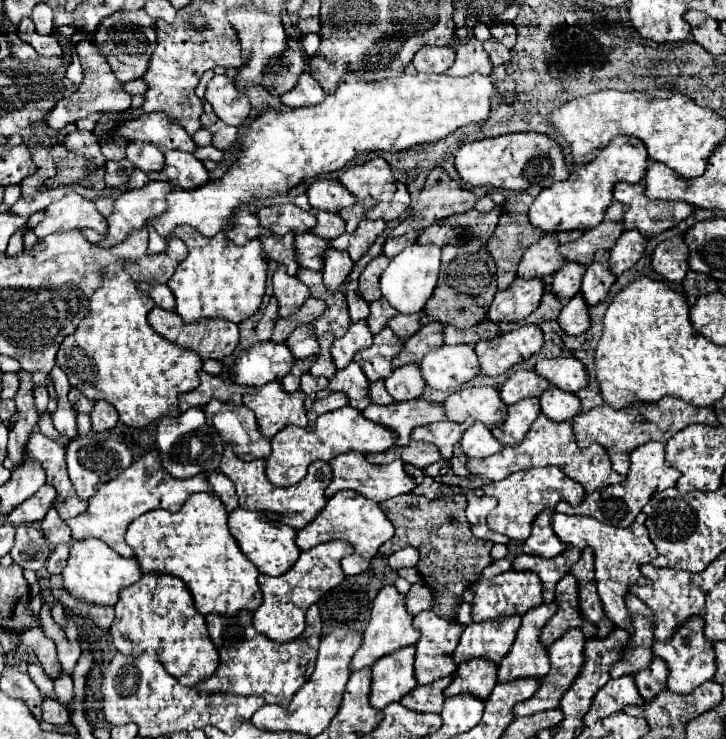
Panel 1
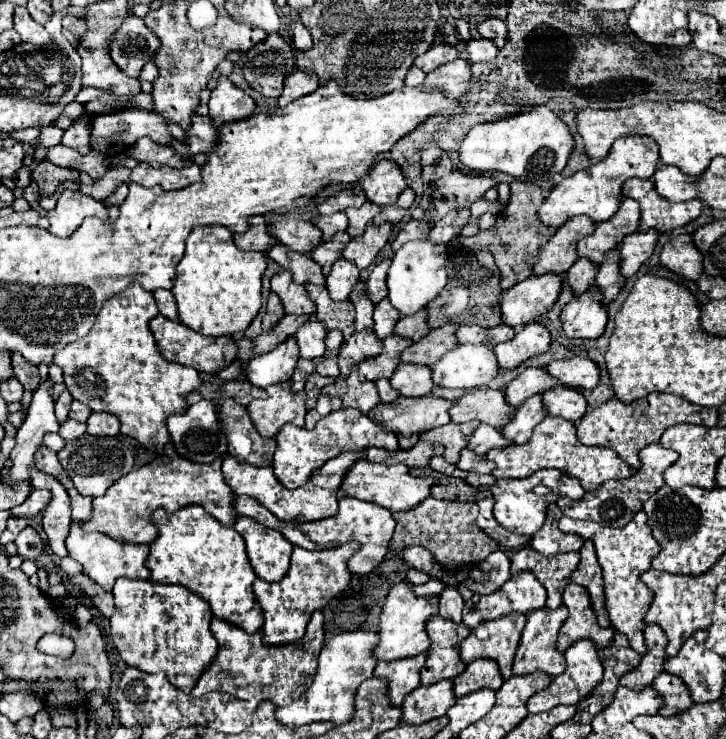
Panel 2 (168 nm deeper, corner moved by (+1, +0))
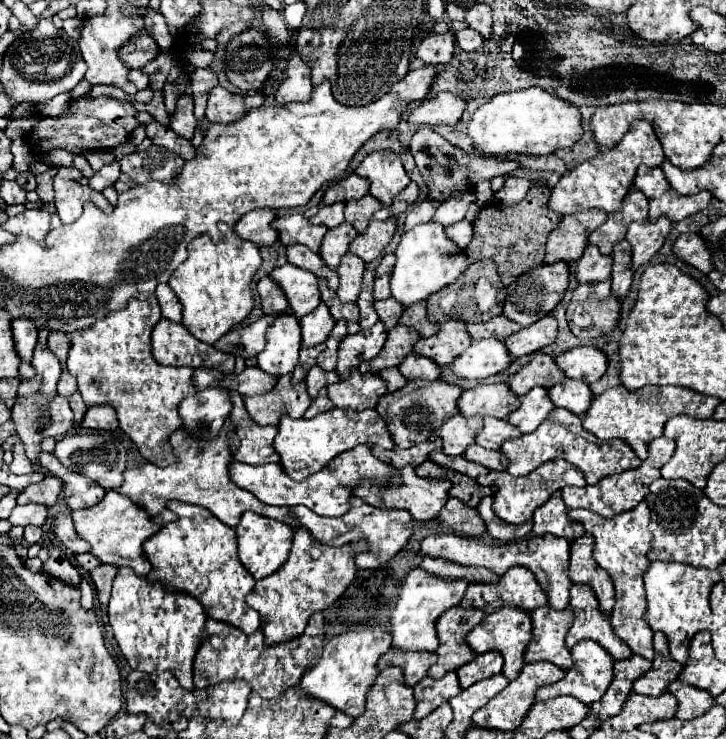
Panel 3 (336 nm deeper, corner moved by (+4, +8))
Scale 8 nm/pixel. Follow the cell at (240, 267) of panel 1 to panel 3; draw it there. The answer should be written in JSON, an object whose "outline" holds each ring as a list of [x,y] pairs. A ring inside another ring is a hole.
{"outline":[[[219,223],[223,241],[213,243],[209,235],[199,235],[187,245],[187,261],[181,263],[171,279],[169,287],[181,301],[183,325],[201,341],[213,345],[233,325],[241,323],[253,309],[251,279],[261,265],[259,247],[233,233],[233,227]]]}

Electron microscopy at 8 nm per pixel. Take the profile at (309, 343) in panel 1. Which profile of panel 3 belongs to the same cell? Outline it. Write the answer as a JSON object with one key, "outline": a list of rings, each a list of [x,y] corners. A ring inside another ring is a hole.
{"outline":[[[319,303],[315,311],[299,319],[299,325],[301,325],[301,345],[313,347],[313,345],[323,343],[329,337],[335,325],[335,319],[331,317],[325,303]]]}

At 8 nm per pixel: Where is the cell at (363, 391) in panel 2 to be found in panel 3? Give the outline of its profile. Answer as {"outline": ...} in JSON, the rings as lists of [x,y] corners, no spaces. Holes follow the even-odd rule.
{"outline":[[[353,369],[349,379],[327,385],[329,399],[333,401],[335,407],[343,407],[343,409],[349,409],[349,407],[357,409],[357,411],[373,409],[375,403],[379,401],[379,397],[387,393],[385,381],[381,381],[379,377],[377,377],[377,387],[371,387],[369,381],[375,381],[375,377],[377,375],[373,375],[373,373],[363,375],[357,369]]]}

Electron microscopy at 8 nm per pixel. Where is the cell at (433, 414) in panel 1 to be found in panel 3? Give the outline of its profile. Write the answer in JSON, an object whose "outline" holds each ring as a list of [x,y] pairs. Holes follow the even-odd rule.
{"outline":[[[409,381],[403,389],[395,393],[387,393],[377,401],[375,411],[385,419],[389,433],[397,447],[409,449],[421,441],[427,441],[429,435],[433,435],[449,417],[457,415],[457,399],[461,395],[461,389],[457,385],[449,385],[443,381]]]}

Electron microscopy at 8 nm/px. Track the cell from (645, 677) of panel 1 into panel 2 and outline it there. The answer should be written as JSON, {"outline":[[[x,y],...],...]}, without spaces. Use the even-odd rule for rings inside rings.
{"outline":[[[658,675],[658,679],[654,681],[654,689],[666,701],[666,705],[660,711],[660,715],[664,717],[672,717],[672,713],[684,713],[684,709],[690,709],[694,705],[692,697],[688,697],[686,685],[676,675]]]}

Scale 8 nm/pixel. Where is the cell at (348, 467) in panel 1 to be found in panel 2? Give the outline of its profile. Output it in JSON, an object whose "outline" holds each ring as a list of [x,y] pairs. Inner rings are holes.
{"outline":[[[356,461],[352,465],[352,469],[346,473],[346,477],[338,489],[338,499],[356,497],[362,501],[376,503],[392,513],[398,513],[398,511],[412,509],[412,507],[420,505],[420,501],[430,497],[432,485],[436,485],[436,481],[432,481],[432,477],[412,477],[410,469],[404,463],[396,463],[396,465],[388,467],[388,465],[378,465],[378,463],[370,463],[370,461]]]}

